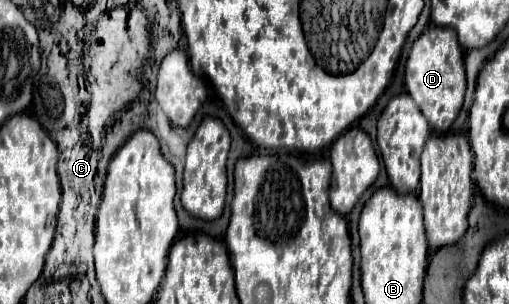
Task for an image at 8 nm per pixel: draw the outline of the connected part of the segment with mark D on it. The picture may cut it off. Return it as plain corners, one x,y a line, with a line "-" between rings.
428,25
426,31
414,41
406,63
404,81
406,81
406,91
420,107
432,131
448,133
462,109
464,91
466,91
464,51
458,47
458,39
454,39
454,31
450,31
450,27

